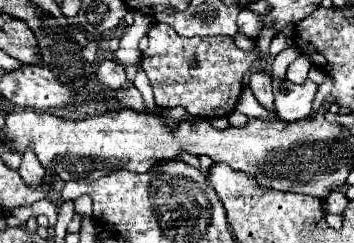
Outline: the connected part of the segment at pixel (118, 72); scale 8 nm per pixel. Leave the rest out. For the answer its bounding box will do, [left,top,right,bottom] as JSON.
[96,60,126,90]

